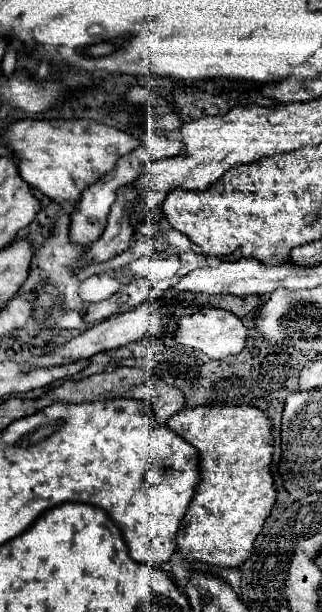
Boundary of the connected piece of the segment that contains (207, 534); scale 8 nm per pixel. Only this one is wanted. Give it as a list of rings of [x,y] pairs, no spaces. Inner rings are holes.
[[[196,406],[196,408],[184,408],[182,412],[174,414],[166,424],[186,442],[198,448],[200,472],[202,472],[198,490],[190,502],[190,508],[182,520],[182,528],[178,530],[176,536],[178,550],[186,560],[208,562],[214,566],[230,568],[244,564],[252,554],[256,536],[262,532],[268,516],[272,514],[278,496],[274,486],[274,476],[270,470],[274,454],[270,414],[256,406]]]

